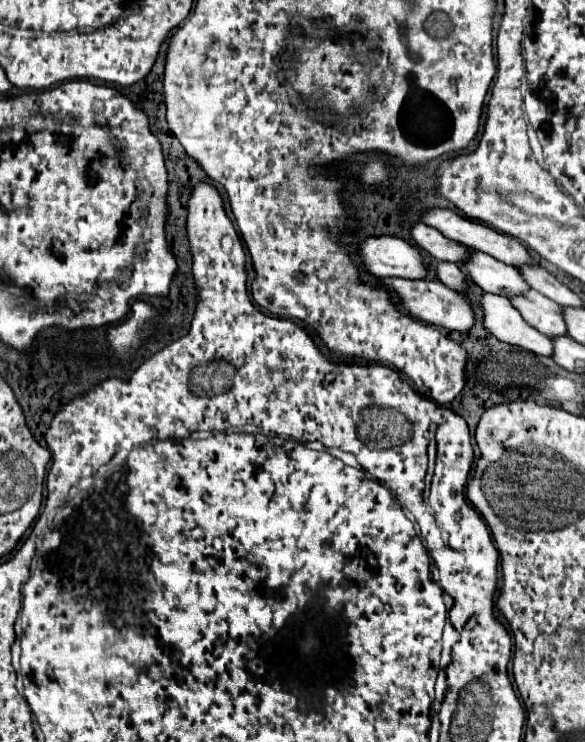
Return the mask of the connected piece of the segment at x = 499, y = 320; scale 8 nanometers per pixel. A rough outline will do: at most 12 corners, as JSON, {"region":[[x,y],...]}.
{"region":[[482,294],[482,324],[500,342],[552,356],[550,338],[510,300]]}

